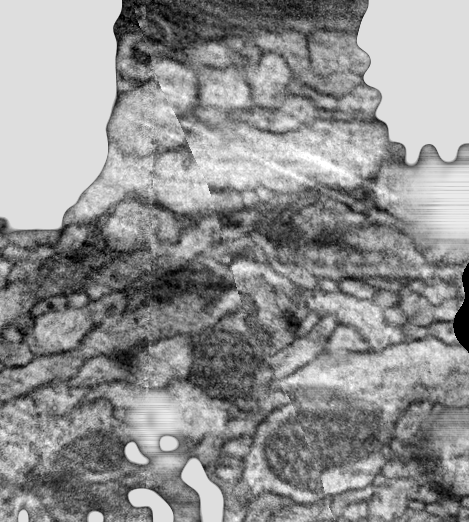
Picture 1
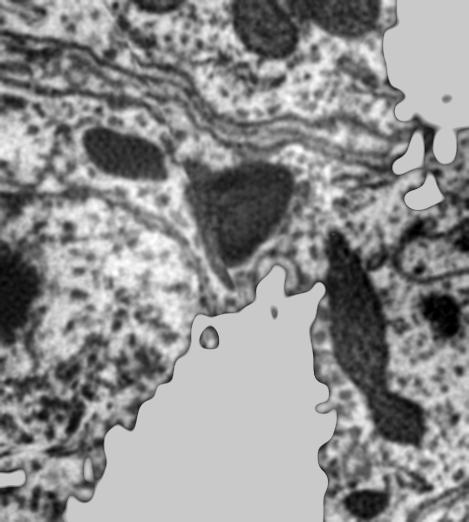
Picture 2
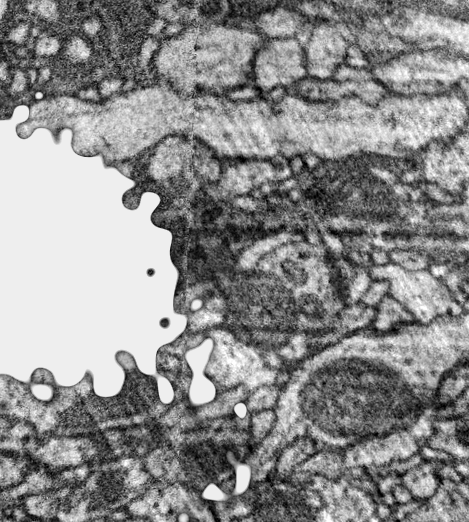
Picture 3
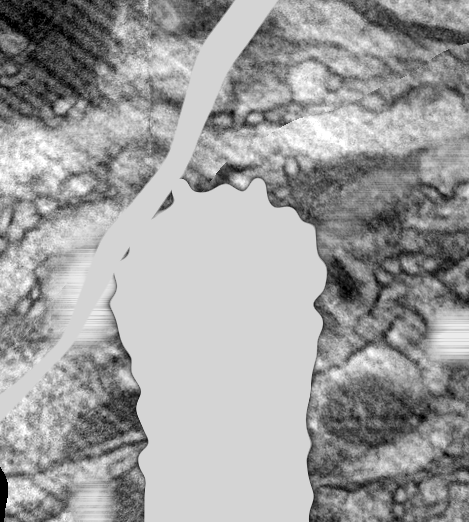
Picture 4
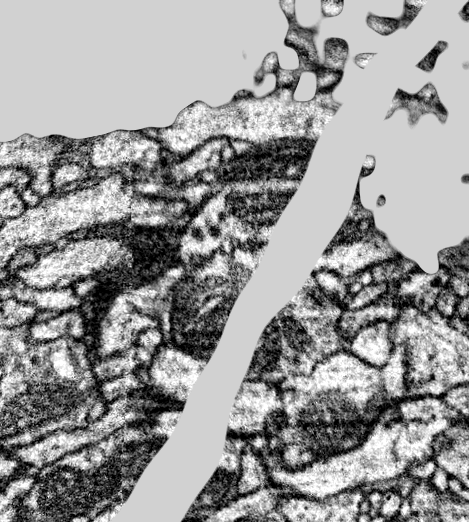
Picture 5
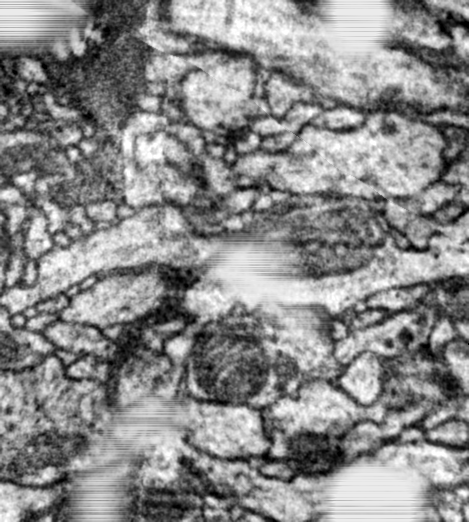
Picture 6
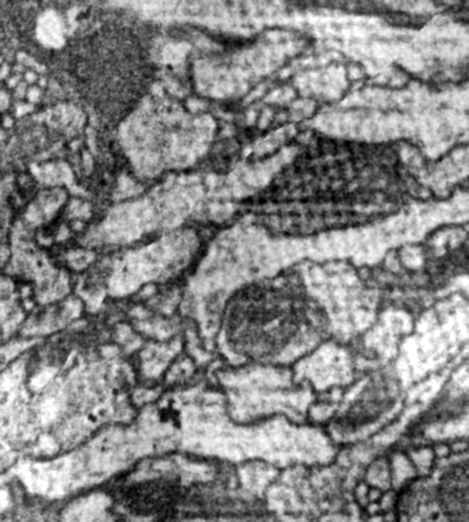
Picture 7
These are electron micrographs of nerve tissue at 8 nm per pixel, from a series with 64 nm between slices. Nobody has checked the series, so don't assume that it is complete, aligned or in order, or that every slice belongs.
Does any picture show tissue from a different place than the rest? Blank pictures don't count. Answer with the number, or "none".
2

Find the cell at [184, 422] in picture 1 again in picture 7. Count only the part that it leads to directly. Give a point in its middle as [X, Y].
[252, 392]

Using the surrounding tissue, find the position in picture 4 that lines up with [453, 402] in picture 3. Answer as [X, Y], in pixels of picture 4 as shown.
[468, 408]

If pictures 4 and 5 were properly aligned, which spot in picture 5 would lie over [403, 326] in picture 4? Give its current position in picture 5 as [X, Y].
[367, 334]

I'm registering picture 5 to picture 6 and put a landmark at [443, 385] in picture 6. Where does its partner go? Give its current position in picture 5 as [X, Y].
[452, 346]

